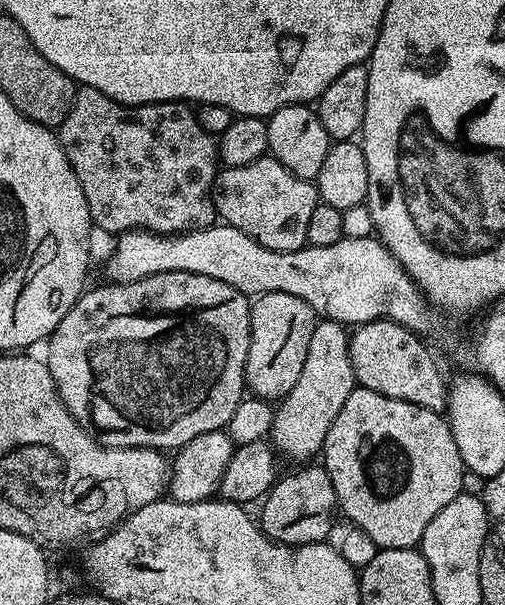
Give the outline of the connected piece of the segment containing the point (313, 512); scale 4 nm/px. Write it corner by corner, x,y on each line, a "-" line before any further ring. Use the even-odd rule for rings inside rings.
302,465
299,471
291,475
283,474
261,500
260,527
275,544
299,547
305,543
323,542
334,523
334,511
336,515
339,506
330,474
326,472
325,466
310,466
314,465

